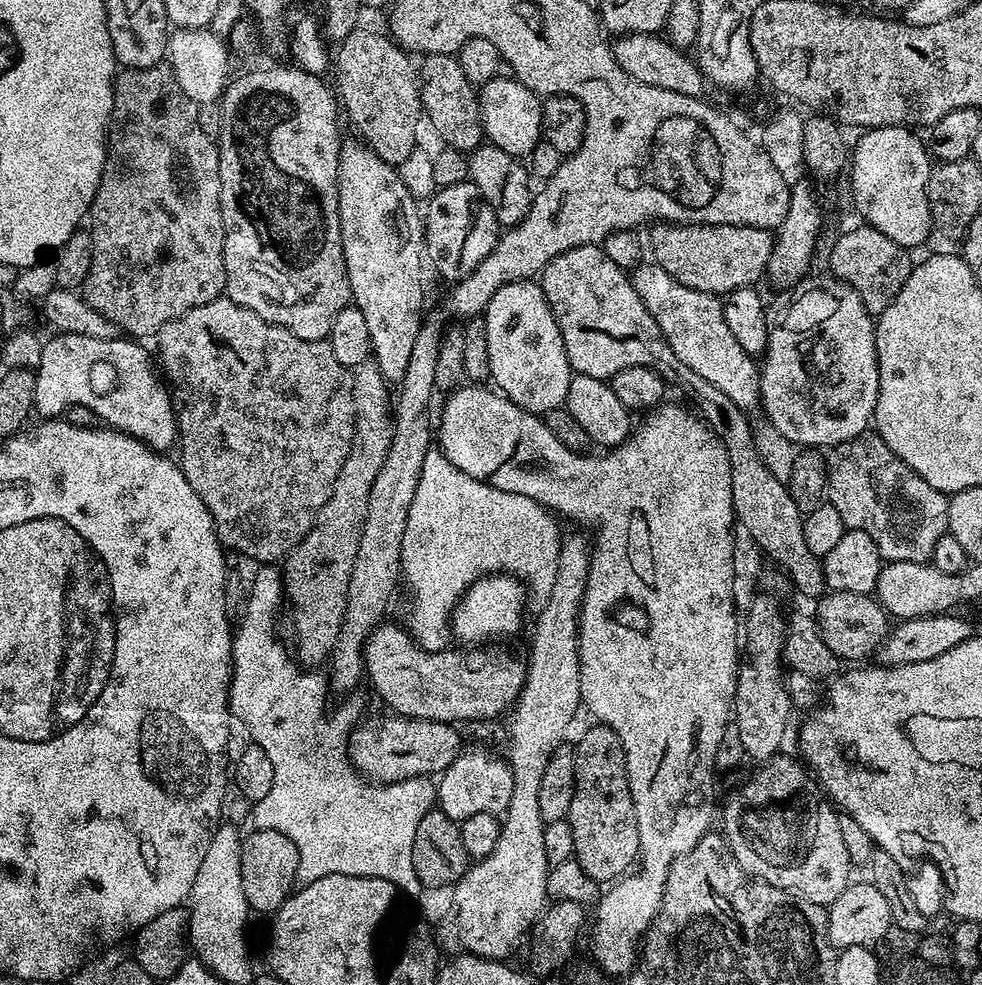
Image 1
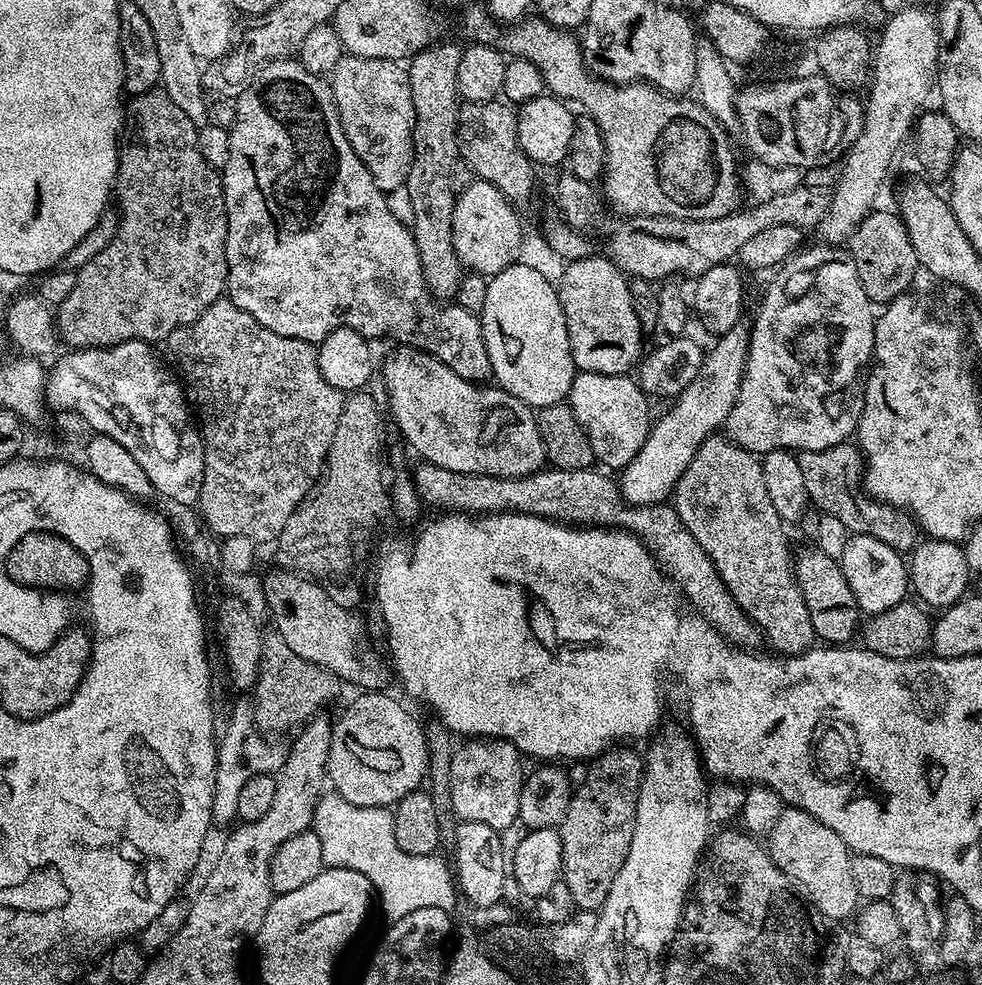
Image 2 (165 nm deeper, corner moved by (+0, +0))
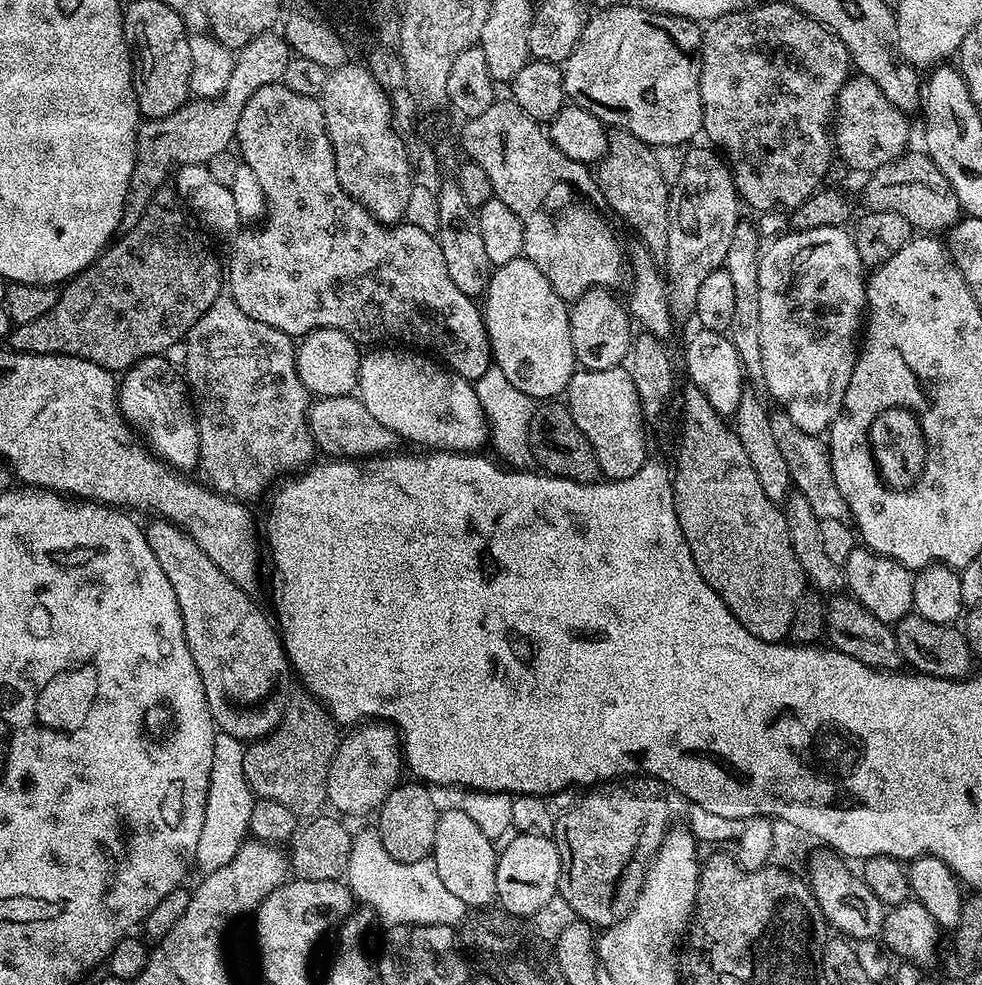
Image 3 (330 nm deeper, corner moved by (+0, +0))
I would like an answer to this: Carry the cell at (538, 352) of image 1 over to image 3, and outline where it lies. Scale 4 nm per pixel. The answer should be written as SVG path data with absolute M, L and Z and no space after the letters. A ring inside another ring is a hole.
M526 258L499 265L491 273L487 291L482 296L482 311L495 367L510 378L510 383L537 402L563 397L570 378L578 371L578 365L570 338L569 305L557 294L554 286L546 282L546 274L542 274L542 270L538 270L538 266Z

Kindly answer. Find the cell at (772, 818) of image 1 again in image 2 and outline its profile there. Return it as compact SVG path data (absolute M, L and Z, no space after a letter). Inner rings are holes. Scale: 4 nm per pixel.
M788 806L783 809L776 823L766 833L766 839L768 839L768 844L766 843L768 857L791 880L798 882L799 891L806 897L807 903L811 904L816 911L821 912L825 920L835 922L835 920L844 920L847 916L848 919L855 917L860 895L854 886L854 878L850 874L852 856L850 850L842 842L842 838L838 838L838 834L834 834L830 826L822 826L822 822L818 822L818 818L814 818L809 812Z

